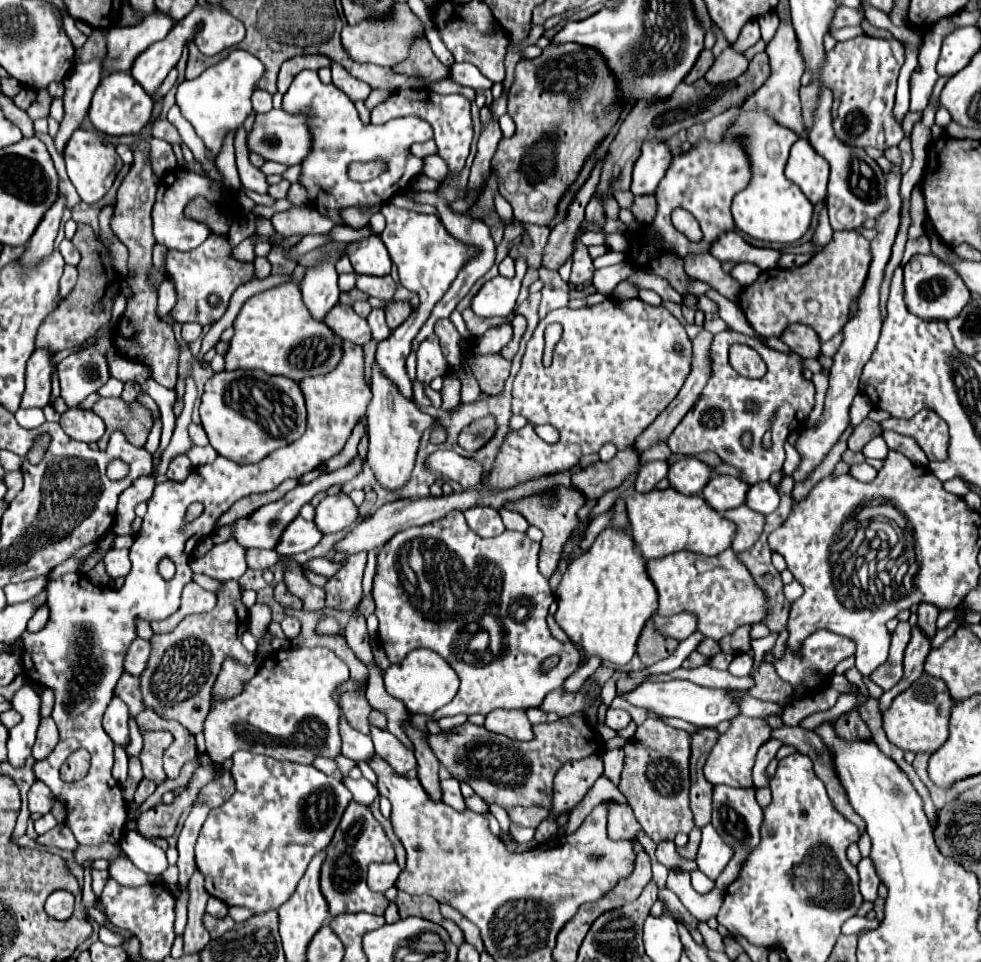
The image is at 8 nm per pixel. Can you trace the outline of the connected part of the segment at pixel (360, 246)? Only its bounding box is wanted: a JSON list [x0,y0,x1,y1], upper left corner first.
[345,236,393,276]

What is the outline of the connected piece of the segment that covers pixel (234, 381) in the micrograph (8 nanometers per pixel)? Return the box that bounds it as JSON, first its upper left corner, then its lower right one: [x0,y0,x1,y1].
[201,370,305,464]

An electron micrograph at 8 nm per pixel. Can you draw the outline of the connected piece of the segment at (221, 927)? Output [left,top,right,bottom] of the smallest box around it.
[203,914,235,938]

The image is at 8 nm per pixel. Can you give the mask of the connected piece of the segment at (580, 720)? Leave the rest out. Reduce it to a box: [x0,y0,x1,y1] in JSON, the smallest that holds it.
[427,714,603,806]

